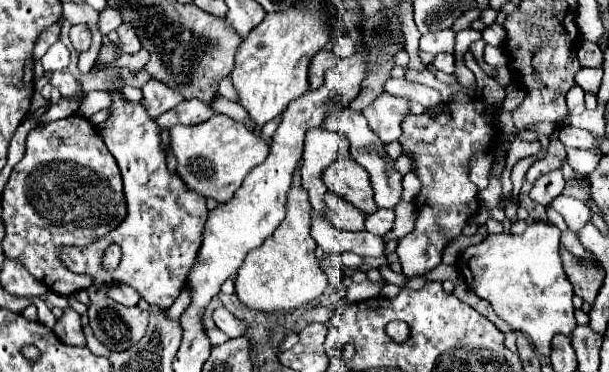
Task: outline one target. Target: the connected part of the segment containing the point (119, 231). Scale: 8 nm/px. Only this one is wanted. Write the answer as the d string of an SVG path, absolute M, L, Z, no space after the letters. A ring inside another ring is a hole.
M118 87L112 89L112 95L114 111L112 117L100 125L100 135L120 167L128 213L122 225L86 247L62 245L58 249L60 259L70 271L92 277L94 285L124 283L134 287L146 303L168 309L180 295L198 245L202 243L202 223L208 215L206 197L190 191L184 181L166 167L166 155L160 149L160 129L146 109L140 103L124 101ZM110 243L122 247L122 261L116 271L104 273L100 269L100 255Z

